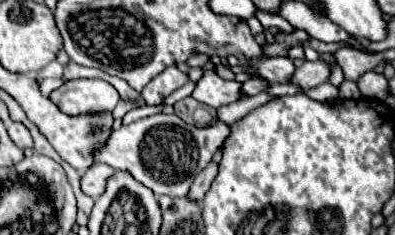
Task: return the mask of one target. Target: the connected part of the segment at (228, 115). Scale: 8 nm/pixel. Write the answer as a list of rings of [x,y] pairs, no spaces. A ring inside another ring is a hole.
[[[259,93],[255,97],[249,97],[249,99],[241,99],[241,101],[235,101],[235,103],[229,103],[229,105],[223,105],[217,109],[217,117],[223,119],[227,125],[233,123],[235,119],[241,119],[245,115],[245,111],[251,111],[253,107],[261,105],[261,103],[267,103],[269,99],[273,99],[269,93]]]

